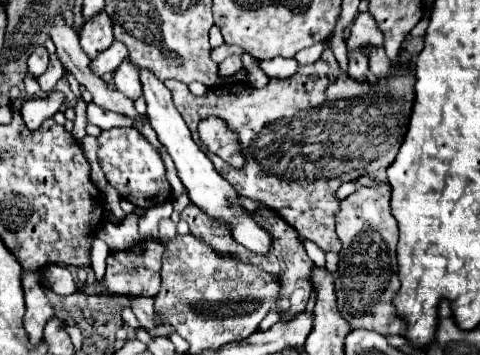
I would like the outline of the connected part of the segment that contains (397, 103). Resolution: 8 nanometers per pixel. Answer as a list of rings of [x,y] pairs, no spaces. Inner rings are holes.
[[[424,36],[408,38],[398,54],[398,70],[394,68],[388,76],[378,78],[376,82],[364,82],[364,80],[350,78],[348,72],[340,70],[332,50],[326,48],[318,62],[314,62],[310,66],[298,66],[298,70],[290,78],[284,78],[284,80],[272,78],[268,82],[268,86],[264,86],[264,88],[254,88],[254,86],[240,82],[234,86],[210,88],[204,96],[196,98],[196,96],[192,96],[188,86],[178,80],[166,80],[164,84],[172,92],[174,106],[178,106],[178,112],[184,116],[184,122],[188,124],[194,140],[198,138],[198,132],[196,132],[198,122],[210,114],[226,120],[228,126],[240,134],[242,154],[246,158],[246,166],[242,170],[228,166],[226,162],[222,162],[222,158],[218,158],[204,144],[200,144],[200,148],[208,154],[208,158],[212,160],[212,164],[216,166],[220,176],[226,178],[238,190],[238,194],[248,196],[248,198],[262,202],[262,204],[270,206],[272,210],[276,210],[286,222],[290,222],[290,226],[294,226],[298,230],[298,234],[302,238],[316,242],[324,252],[340,252],[342,244],[334,230],[334,214],[338,212],[336,190],[340,188],[342,182],[356,180],[358,176],[364,176],[364,174],[368,174],[368,176],[376,174],[378,170],[386,170],[390,166],[390,162],[394,162],[396,152],[408,130],[414,96],[416,96],[416,92],[414,92],[416,78],[408,70],[408,62],[422,48],[424,48]],[[316,90],[330,90],[330,92],[326,98],[314,100]]]

